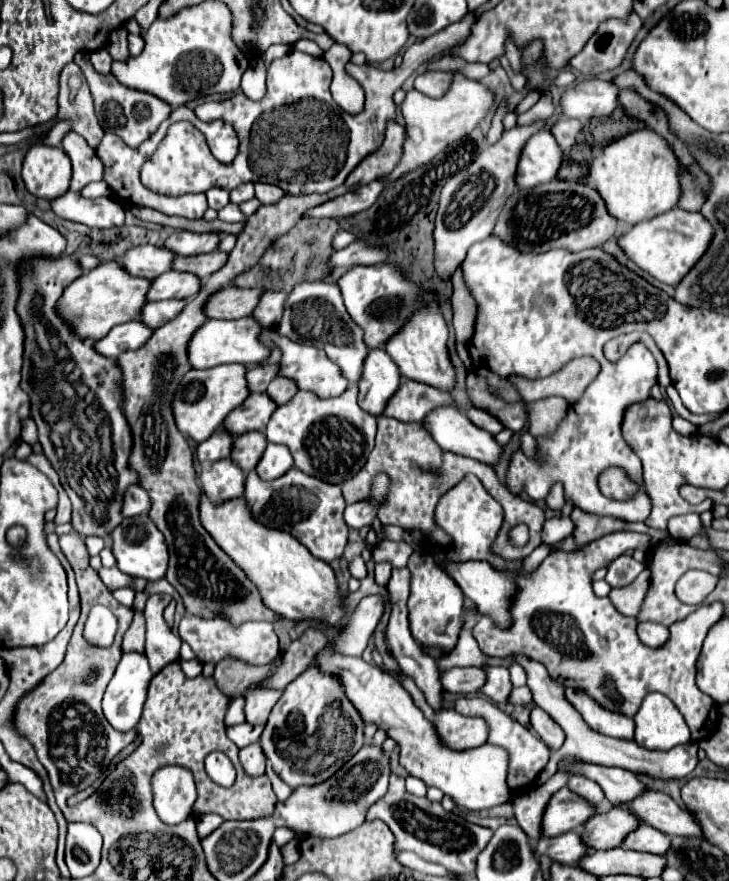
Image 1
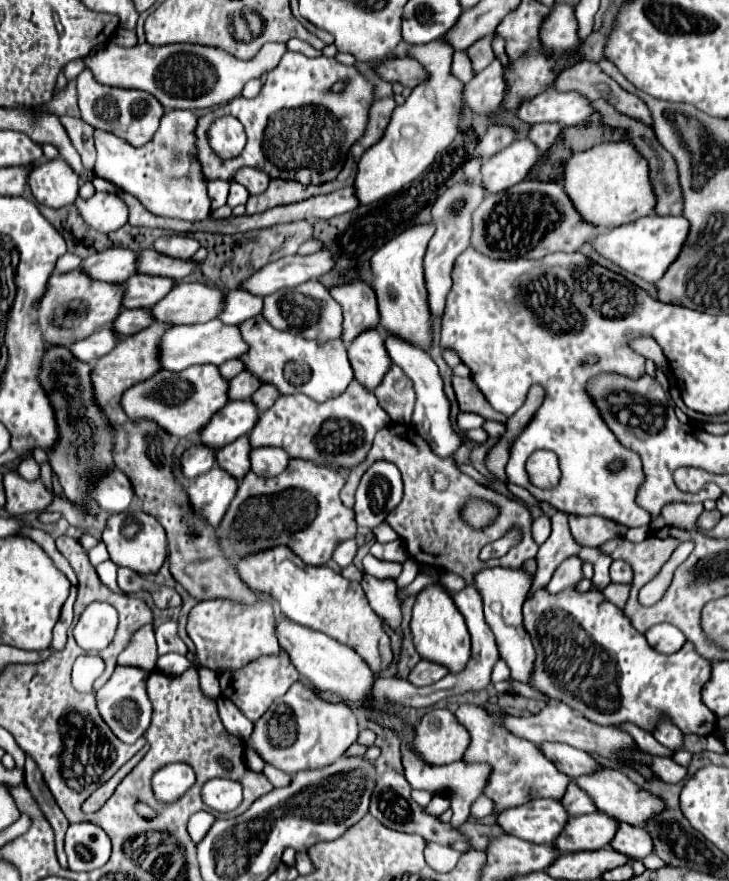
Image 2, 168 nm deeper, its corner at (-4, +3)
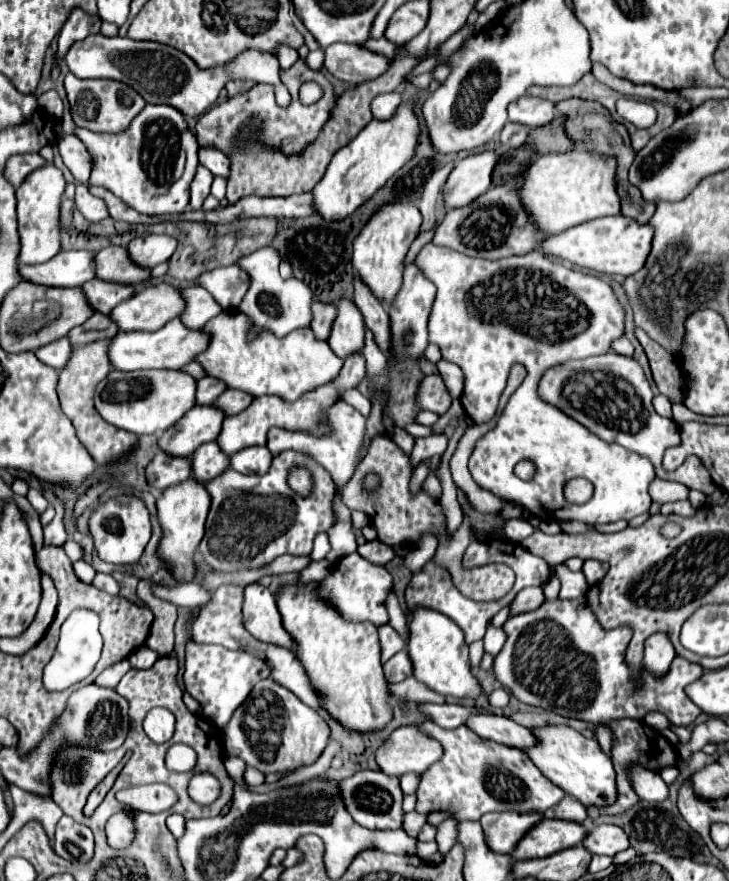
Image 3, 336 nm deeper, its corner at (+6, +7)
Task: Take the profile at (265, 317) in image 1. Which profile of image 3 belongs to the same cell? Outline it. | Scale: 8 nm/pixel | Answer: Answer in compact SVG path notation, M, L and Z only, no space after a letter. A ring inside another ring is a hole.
M181 287L179 291L181 297L185 297L185 313L179 317L183 325L190 329L201 329L209 319L219 315L221 307L217 301L213 301L213 297L209 297L209 293L205 293L203 287Z

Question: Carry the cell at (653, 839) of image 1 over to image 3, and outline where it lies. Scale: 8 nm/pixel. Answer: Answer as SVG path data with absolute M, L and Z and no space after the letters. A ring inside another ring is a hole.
M595 825L587 831L581 845L591 855L609 855L609 857L613 857L615 853L629 847L629 837L617 825Z

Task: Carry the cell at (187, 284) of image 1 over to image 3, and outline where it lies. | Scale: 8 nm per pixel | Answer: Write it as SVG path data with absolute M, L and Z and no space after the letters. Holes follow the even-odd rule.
M101 279L87 281L87 285L81 285L81 291L85 293L85 299L93 307L93 311L103 315L109 315L115 305L119 305L135 293L131 285L115 285Z

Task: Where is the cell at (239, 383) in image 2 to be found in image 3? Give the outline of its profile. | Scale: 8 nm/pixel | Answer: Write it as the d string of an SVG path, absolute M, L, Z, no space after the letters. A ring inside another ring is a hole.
M201 377L197 379L197 391L195 391L195 405L211 405L227 387L223 381L215 381L213 377Z

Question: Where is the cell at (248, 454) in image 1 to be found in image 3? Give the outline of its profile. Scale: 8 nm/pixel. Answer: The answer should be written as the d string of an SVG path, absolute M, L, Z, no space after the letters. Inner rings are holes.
M215 441L201 445L191 457L191 471L199 483L207 483L209 479L221 475L227 469L229 457L219 449Z

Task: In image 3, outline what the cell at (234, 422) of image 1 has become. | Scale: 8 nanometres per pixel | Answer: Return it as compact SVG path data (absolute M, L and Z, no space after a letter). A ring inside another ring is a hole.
M209 405L191 407L173 429L159 437L159 449L173 457L191 457L193 451L209 441L215 441L221 431L223 411Z

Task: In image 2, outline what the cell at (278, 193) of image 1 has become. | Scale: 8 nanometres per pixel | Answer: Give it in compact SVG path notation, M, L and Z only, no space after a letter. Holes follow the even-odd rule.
M245 167L245 169L241 169L241 171L235 175L235 181L241 183L241 185L245 185L251 195L253 195L253 193L259 195L259 193L263 193L263 191L267 189L267 183L269 183L271 179L269 179L263 171L259 171L259 169Z

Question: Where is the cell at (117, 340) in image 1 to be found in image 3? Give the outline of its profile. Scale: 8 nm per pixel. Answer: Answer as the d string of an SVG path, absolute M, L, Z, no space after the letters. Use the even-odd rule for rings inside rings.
M67 337L57 339L35 351L35 357L41 359L41 363L53 367L55 371L59 371L61 365L65 365L69 361L69 355L71 355L71 343Z

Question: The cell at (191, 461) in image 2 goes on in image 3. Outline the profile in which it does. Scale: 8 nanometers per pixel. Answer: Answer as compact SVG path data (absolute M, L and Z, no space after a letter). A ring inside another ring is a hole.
M159 451L145 469L147 483L155 489L173 487L191 477L191 463L185 457L171 457Z

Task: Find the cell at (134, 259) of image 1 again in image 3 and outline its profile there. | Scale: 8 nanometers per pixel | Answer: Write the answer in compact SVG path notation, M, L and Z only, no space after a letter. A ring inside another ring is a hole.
M59 251L51 261L45 261L41 265L21 265L19 275L21 279L45 287L81 287L83 283L91 281L95 277L95 263L93 263L91 251Z

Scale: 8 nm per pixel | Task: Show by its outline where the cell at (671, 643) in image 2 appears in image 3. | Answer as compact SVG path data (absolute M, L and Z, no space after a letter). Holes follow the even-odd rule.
M655 633L645 641L643 667L647 669L649 675L663 677L669 671L673 659L675 659L675 649L669 637L665 637L665 633Z

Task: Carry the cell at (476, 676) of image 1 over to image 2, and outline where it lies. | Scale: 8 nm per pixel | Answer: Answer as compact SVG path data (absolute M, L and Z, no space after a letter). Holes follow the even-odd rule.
M421 659L417 663L415 669L411 669L409 673L409 683L417 685L417 687L423 687L423 685L433 685L435 681L443 679L443 675L449 675L449 669L433 663L433 661L427 661L427 659Z

